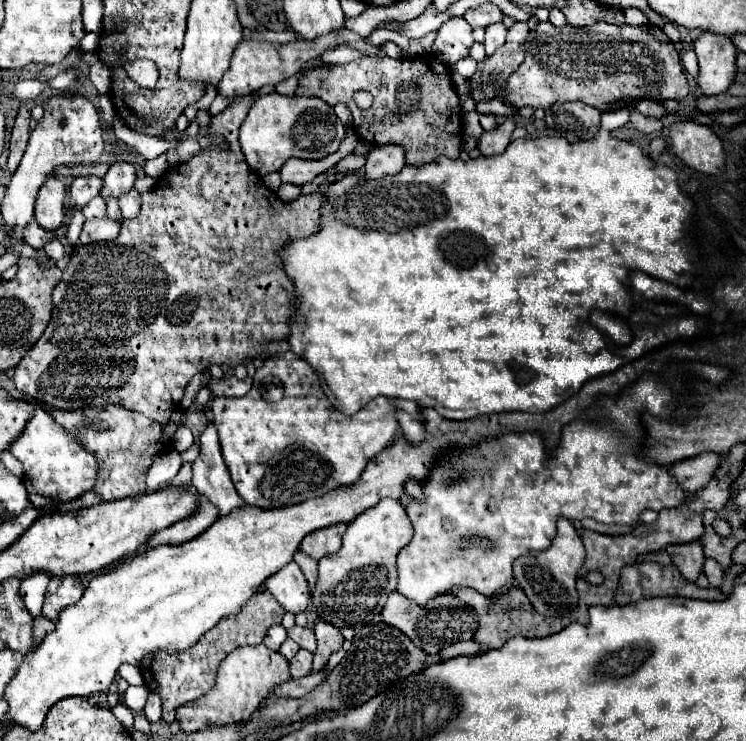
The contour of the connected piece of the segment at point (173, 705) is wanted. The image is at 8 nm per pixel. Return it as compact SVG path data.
M261 590L249 600L249 604L239 614L219 620L217 626L211 628L207 634L203 634L203 638L199 638L199 642L195 646L191 646L191 650L187 650L185 654L171 656L167 652L159 652L159 654L143 658L141 674L147 682L147 686L149 688L153 686L153 690L163 700L163 720L173 722L175 710L181 704L187 704L191 700L205 696L215 686L217 668L223 662L223 658L227 658L227 654L231 654L231 650L235 650L239 646L261 644L265 638L265 632L273 624L281 624L281 618L283 618L283 608L277 604L277 600L267 590Z

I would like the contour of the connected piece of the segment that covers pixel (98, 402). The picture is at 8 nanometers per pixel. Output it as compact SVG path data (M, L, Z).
M243 96L239 102L233 102L227 110L223 110L221 114L211 118L211 134L223 134L229 142L227 150L219 150L219 148L205 148L203 154L193 156L189 162L185 164L177 164L171 166L155 184L153 190L143 192L143 206L141 206L141 214L133 220L123 220L121 224L121 232L113 242L97 242L97 244L89 244L89 246L79 246L73 250L73 254L69 256L67 268L63 270L63 278L61 282L55 286L53 290L53 316L51 322L45 330L45 334L37 340L37 344L21 358L21 362L15 368L15 388L25 394L29 400L35 402L43 402L49 404L57 410L85 410L87 406L105 406L105 404L119 404L127 410L135 410L145 414L147 418L159 422L159 424L167 424L171 420L171 414L179 408L181 398L183 398L183 390L189 384L189 380L203 372L205 368L213 366L213 364L221 364L221 366L229 366L235 368L237 364L245 364L247 360L261 356L263 348L267 342L277 342L277 340L285 340L289 338L289 322L295 316L293 312L293 304L299 304L297 292L295 292L295 284L291 282L291 278L285 274L283 270L283 262L279 258L279 250L295 240L295 238L309 238L311 234L319 232L321 226L321 204L325 202L321 192L313 192L313 194L303 194L293 202L283 202L277 198L277 194L273 190L269 190L261 176L255 174L247 162L245 156L239 148L237 142L237 134L239 134L239 126L243 122L243 118L247 116L247 110L251 108L253 98L251 96Z

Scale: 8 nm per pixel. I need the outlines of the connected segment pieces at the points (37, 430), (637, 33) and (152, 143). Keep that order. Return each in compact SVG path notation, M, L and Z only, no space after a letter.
M41 408L35 410L35 416L29 420L23 434L11 444L11 454L25 466L23 482L35 508L71 502L95 486L99 470L97 458L85 446L81 446L77 438L69 436L53 420L53 416L45 414Z
M541 22L537 26L537 40L525 44L525 62L515 74L509 76L505 100L509 100L517 108L547 108L555 102L581 100L597 108L599 112L611 112L619 108L629 108L639 98L653 98L655 102L683 100L687 92L689 86L679 52L675 44L657 26L645 24L643 28L635 28L629 24L615 26L607 22L597 22L591 28L575 28L569 24L555 28L549 22Z
M115 116L115 128L113 128L115 136L127 144L129 150L133 150L135 154L139 154L141 158L145 160L153 160L161 154L165 154L167 150L175 150L179 146L179 140L163 140L163 138L153 138L153 136L147 136L147 134L139 134L131 128L125 126L125 122Z

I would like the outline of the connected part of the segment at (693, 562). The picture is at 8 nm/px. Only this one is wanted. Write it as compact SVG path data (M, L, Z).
M687 542L687 544L673 544L665 548L673 560L673 564L679 568L685 580L695 582L703 568L703 548L699 542Z

